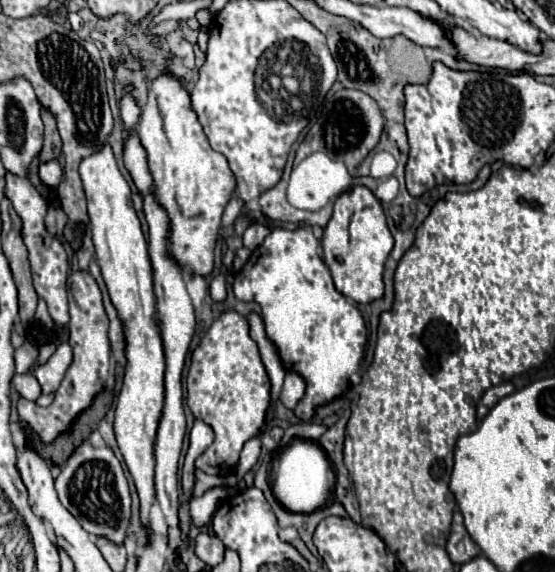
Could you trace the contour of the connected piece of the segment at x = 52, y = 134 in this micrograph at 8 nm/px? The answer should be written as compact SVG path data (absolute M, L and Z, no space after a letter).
M42 107L42 121L44 121L44 145L42 145L42 151L38 153L38 159L46 163L50 159L60 157L62 141L60 141L58 129L56 129L54 115L48 109L44 109L44 107Z

